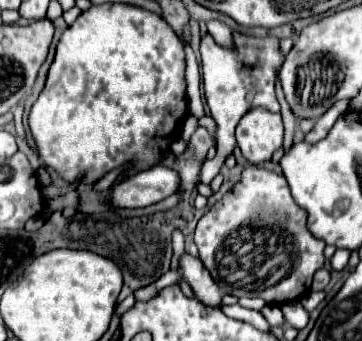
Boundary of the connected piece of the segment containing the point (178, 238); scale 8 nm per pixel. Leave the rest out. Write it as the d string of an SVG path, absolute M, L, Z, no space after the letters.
M176 229L172 233L173 256L171 259L170 268L172 270L179 270L179 259L184 253L185 237L181 230Z

